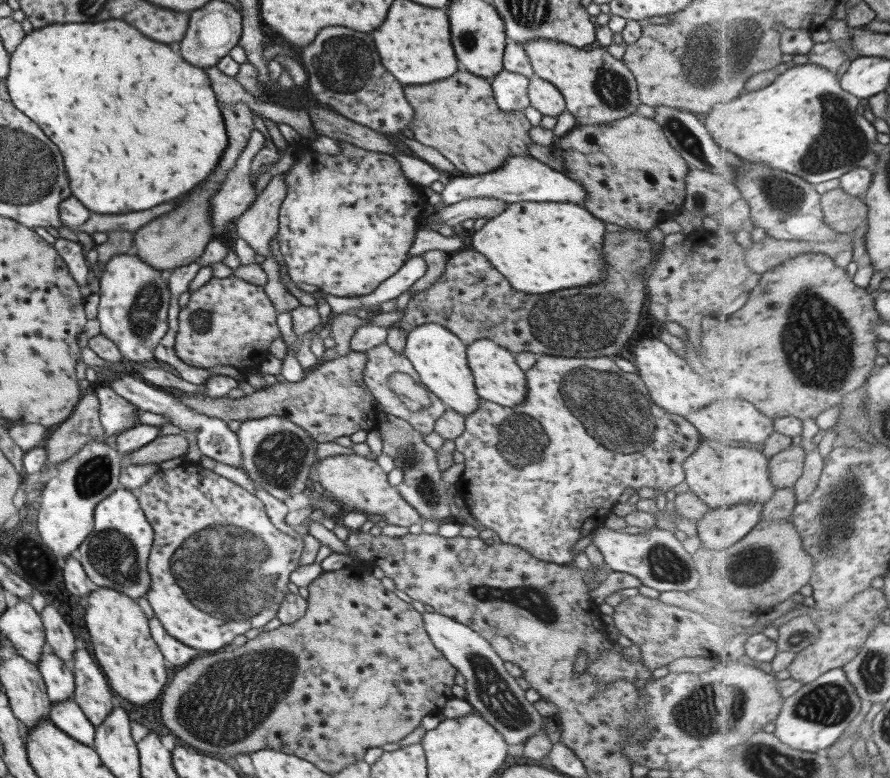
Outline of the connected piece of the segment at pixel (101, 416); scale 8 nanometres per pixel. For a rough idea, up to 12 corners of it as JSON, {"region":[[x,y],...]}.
{"region":[[100,386],[98,419],[106,436],[135,426],[141,412]]}

